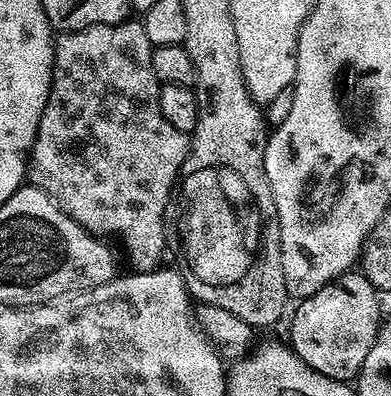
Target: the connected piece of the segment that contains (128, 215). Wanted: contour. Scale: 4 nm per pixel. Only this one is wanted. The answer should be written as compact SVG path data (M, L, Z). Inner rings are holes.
M129 19L127 21L121 21L118 25L91 25L85 29L75 29L72 33L60 33L55 38L54 48L52 50L52 82L50 83L50 91L48 92L48 98L46 99L46 107L42 111L42 119L38 123L38 135L34 139L32 144L32 152L28 155L28 172L26 174L27 180L31 184L35 185L37 189L40 189L44 193L50 194L50 196L56 198L57 205L66 214L70 215L70 219L77 221L81 227L88 230L89 233L95 233L97 235L108 235L104 233L114 233L120 237L124 243L125 249L128 251L129 257L132 259L131 268L136 271L151 271L161 264L160 256L164 253L164 233L166 237L166 225L164 229L164 212L170 209L170 202L174 197L174 190L176 188L177 180L180 176L180 168L182 163L188 157L188 150L190 148L189 134L178 131L174 127L170 127L170 123L166 123L166 119L162 115L162 107L160 106L160 86L162 82L154 75L154 67L152 66L152 50L154 46L150 43L150 39L146 39L146 31L143 24L139 20Z

